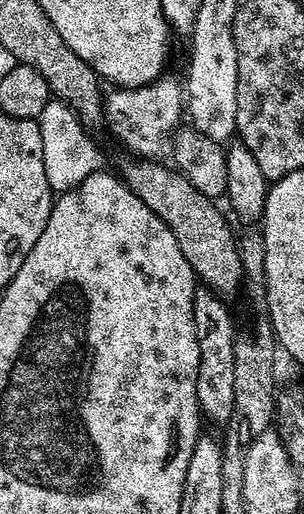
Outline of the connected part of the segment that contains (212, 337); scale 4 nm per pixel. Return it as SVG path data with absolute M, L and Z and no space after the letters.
M207 287L197 288L194 295L194 335L198 335L198 403L205 422L213 421L217 427L227 425L234 411L234 347L238 328L232 322L229 302Z

